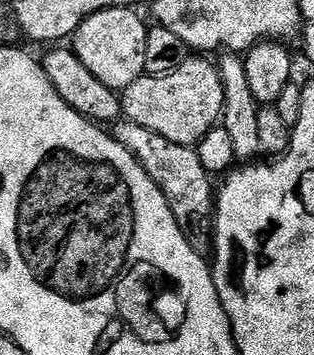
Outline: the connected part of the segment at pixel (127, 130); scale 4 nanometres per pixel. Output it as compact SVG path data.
M126 119L114 122L110 126L109 132L111 136L117 139L117 143L125 146L139 160L141 167L145 167L149 179L153 179L153 183L157 183L157 187L161 187L161 195L165 195L165 203L169 203L169 211L173 211L173 219L177 219L185 239L189 239L189 243L198 253L210 254L213 249L217 185L216 182L211 182L214 181L212 174L207 173L205 166L201 164L198 148L173 143L169 139L161 139L161 135L157 135L157 131L149 131L149 127L141 127L139 124Z

